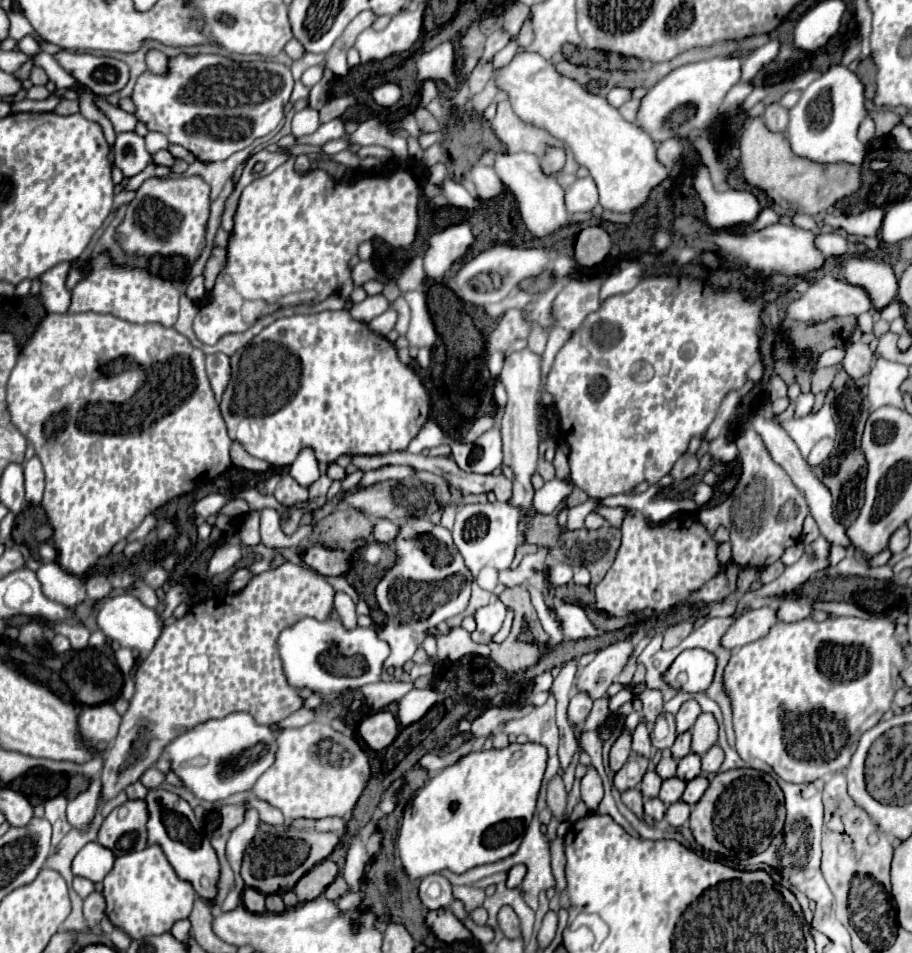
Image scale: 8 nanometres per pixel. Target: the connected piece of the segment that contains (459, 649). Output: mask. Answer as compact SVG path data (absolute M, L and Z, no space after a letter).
M452 628L448 634L438 634L438 656L440 660L458 660L464 654L482 654L487 657L490 649L486 644L474 644L466 638L466 630Z

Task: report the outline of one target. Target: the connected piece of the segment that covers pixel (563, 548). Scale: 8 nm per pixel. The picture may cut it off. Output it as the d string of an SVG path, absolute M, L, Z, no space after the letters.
M562 500L558 504L558 508L552 514L532 514L532 516L524 516L520 520L520 532L524 536L524 540L528 544L540 544L540 548L548 550L548 556L564 562L568 566L586 566L592 574L592 584L598 584L604 574L608 572L608 568L614 562L616 550L620 546L620 534L616 538L616 534L600 534L598 530L588 530L588 528L580 528L580 530L568 530L566 526L558 524L558 514L566 508L566 500Z

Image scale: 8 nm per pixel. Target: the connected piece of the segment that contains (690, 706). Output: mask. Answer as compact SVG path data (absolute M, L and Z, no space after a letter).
M686 700L686 702L680 706L678 714L676 714L676 728L678 728L678 732L682 734L682 732L690 730L700 712L702 712L702 710L700 710L700 704L698 704L696 700Z

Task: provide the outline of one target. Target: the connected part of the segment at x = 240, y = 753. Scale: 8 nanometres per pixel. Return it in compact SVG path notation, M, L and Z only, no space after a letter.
M238 712L220 720L208 720L178 736L166 748L166 756L172 762L172 770L194 796L216 802L250 790L272 766L272 760L276 760L276 732L270 726L256 724L246 712Z

